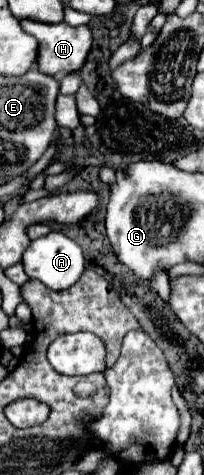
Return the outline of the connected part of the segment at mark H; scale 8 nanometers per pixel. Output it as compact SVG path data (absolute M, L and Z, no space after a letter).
M19 20L21 28L27 30L31 36L37 38L39 42L39 52L37 52L37 68L43 74L49 76L63 76L69 72L77 72L83 68L87 52L91 48L91 32L87 26L69 26L65 22L59 24L39 24L35 20Z

